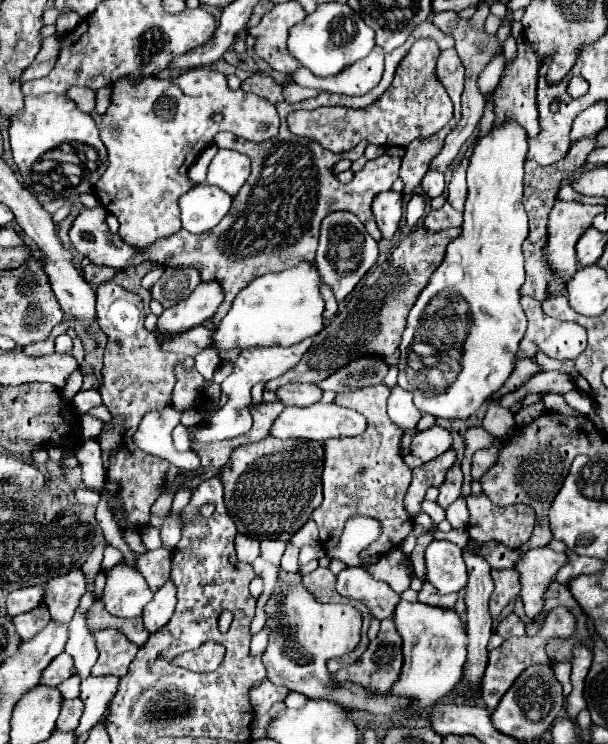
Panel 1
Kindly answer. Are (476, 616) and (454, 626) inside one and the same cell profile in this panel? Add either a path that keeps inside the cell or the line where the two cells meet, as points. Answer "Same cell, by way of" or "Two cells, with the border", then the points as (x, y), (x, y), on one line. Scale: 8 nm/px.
Two cells, with the border (451, 692), (452, 689), (461, 681), (463, 670), (468, 658), (468, 634), (466, 621), (464, 619)

